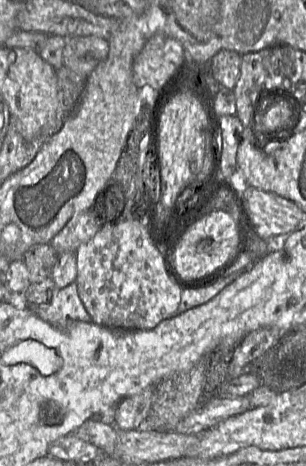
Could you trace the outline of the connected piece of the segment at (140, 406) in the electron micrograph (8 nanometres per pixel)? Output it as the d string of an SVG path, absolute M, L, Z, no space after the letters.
M154 386L124 398L116 406L114 425L121 430L151 430L146 428L146 420L153 404Z

